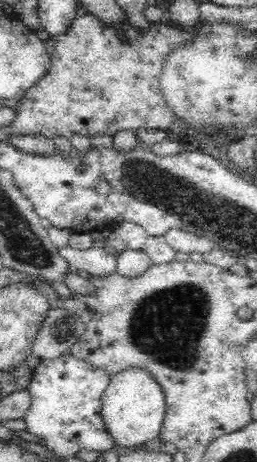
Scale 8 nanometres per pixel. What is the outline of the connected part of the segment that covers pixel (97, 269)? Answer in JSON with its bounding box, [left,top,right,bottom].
[58,246,116,277]

